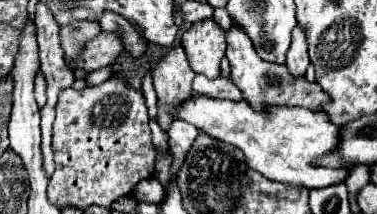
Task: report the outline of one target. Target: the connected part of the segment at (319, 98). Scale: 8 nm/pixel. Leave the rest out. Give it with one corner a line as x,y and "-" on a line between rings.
235,23
227,31
227,49
225,57
231,63
231,81
243,91
243,97
255,105
255,109
263,109
267,105
297,105
313,111
321,111
321,105
329,99
329,95
319,87
319,83
309,83
303,79
293,79
285,65
275,65
259,59
251,39
241,27

